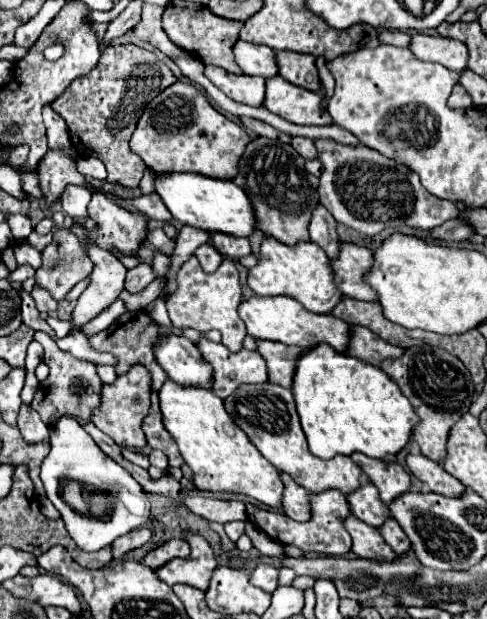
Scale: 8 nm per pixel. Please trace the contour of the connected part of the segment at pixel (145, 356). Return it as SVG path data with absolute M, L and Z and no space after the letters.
M128 311L128 313L120 315L106 331L98 333L96 337L92 337L90 343L92 343L92 347L96 351L102 351L102 353L108 351L108 353L112 353L112 355L118 357L118 367L116 367L118 375L128 373L128 369L132 365L144 365L150 371L152 389L158 391L162 387L162 383L166 381L168 375L164 373L164 369L158 367L158 363L156 363L156 359L152 355L152 347L156 343L156 333L158 333L158 325L150 319L150 315L146 315L144 311Z

